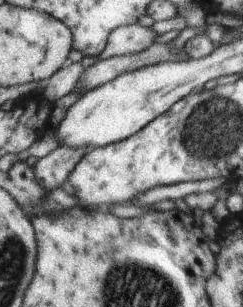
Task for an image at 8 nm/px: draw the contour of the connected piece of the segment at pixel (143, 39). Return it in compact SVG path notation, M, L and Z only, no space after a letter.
M132 23L117 28L110 35L109 46L100 58L135 55L154 47L157 43L156 40L158 40L158 32L154 28L140 23Z

